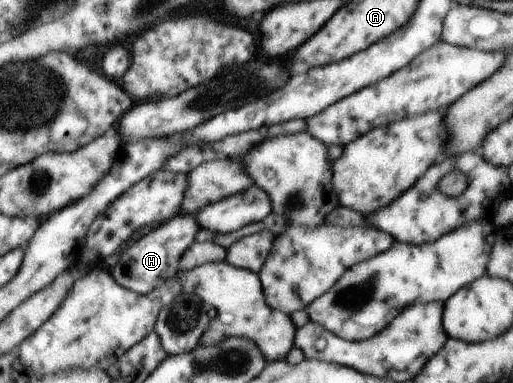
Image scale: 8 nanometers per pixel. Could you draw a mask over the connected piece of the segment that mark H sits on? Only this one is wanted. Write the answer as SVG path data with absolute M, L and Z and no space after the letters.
M181 212L156 230L152 230L150 234L146 234L142 240L132 244L132 248L124 252L124 258L120 258L120 262L112 268L112 276L120 284L124 284L124 288L132 288L132 291L144 295L152 293L176 279L184 254L197 242L201 230L202 226L196 214Z

